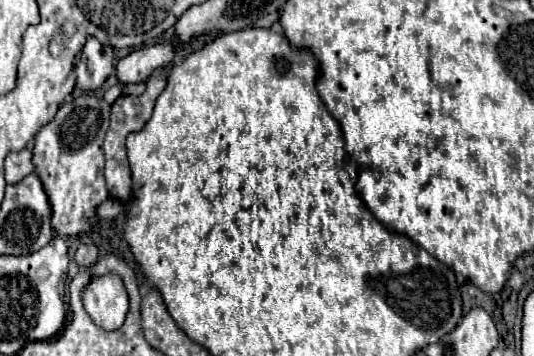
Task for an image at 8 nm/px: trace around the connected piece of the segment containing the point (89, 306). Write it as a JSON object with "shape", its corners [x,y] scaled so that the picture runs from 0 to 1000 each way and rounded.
{"shape":[[[219,770],[174,781],[155,809],[155,860],[170,899],[193,927],[223,927],[236,890],[236,815]]]}

